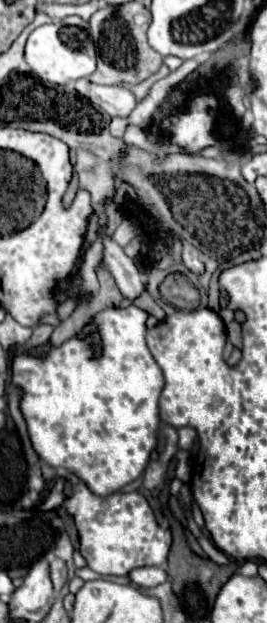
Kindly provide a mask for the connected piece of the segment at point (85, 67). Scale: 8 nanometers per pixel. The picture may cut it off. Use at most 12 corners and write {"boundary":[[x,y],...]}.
{"boundary":[[66,17],[34,29],[24,59],[66,85],[96,69],[88,23]]}

